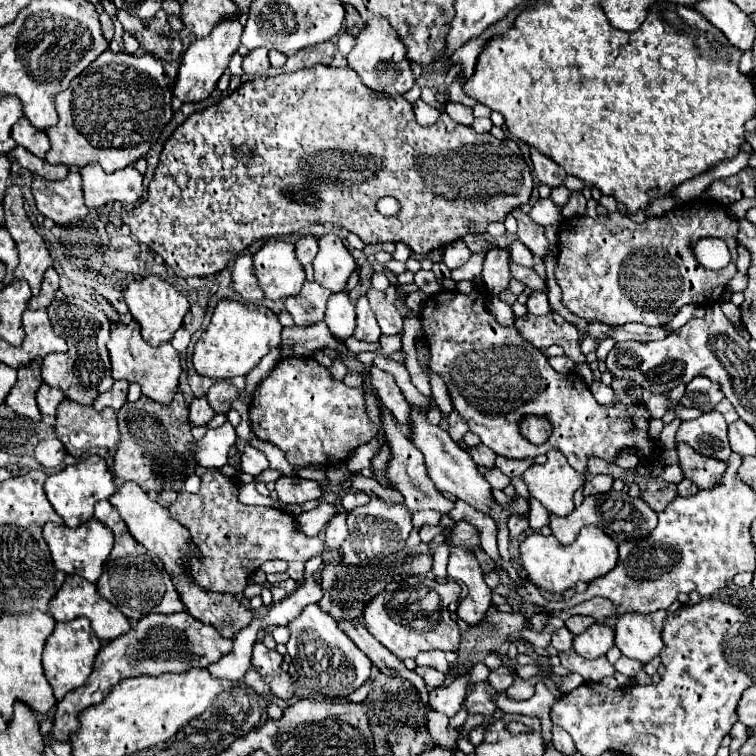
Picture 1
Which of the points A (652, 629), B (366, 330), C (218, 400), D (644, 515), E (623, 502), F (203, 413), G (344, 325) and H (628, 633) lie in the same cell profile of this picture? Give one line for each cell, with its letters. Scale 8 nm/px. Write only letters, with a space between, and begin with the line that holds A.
A H
B
C
D E
F
G

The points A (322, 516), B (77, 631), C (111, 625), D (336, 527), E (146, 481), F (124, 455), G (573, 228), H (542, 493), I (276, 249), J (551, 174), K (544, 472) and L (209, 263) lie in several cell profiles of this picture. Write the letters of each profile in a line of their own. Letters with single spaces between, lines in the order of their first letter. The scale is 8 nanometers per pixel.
A
B
C
D
E F
G
H K
I
J
L

